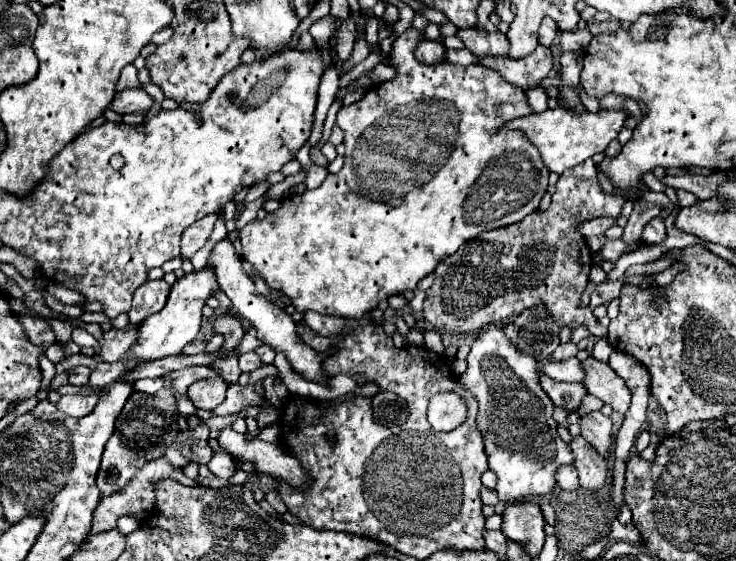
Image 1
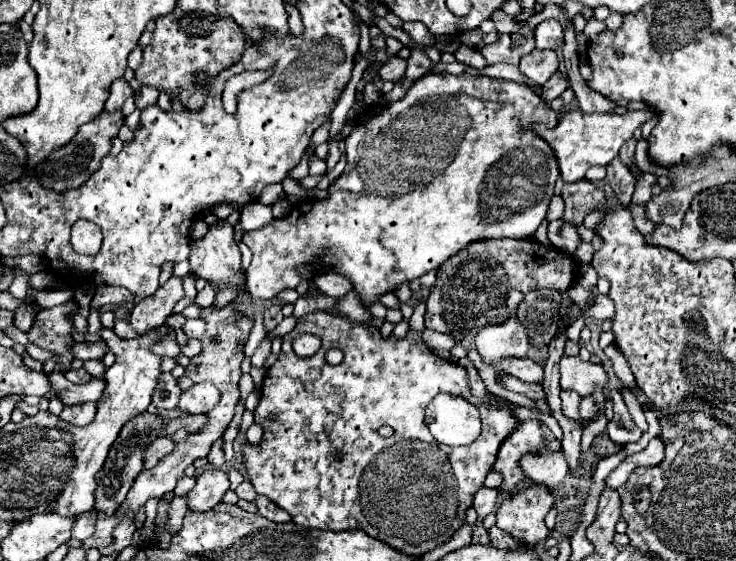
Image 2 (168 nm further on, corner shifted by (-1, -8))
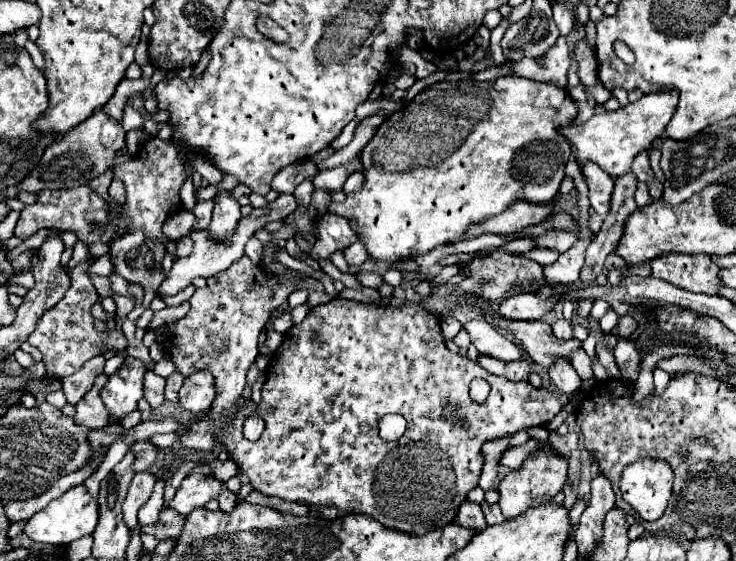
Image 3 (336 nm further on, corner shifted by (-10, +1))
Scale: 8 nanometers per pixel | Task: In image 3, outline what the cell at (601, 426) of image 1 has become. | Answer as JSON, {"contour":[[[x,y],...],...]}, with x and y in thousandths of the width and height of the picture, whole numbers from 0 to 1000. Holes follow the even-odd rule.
{"contour":[[[755,636],[753,647],[745,654],[745,668],[755,686],[755,693],[769,704],[780,704],[788,693],[791,676],[785,672],[785,665],[780,661],[780,654],[769,636]]]}

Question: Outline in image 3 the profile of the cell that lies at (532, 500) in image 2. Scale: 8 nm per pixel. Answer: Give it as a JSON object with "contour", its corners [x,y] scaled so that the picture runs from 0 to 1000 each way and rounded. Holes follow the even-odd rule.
{"contour":[[[734,793],[728,804],[717,811],[717,818],[709,825],[707,836],[693,840],[677,865],[679,879],[679,907],[688,925],[698,925],[707,914],[712,914],[720,904],[731,904],[734,897],[747,893],[758,875],[764,875],[764,865],[769,857],[769,840],[772,840],[772,822],[755,807],[745,793]]]}

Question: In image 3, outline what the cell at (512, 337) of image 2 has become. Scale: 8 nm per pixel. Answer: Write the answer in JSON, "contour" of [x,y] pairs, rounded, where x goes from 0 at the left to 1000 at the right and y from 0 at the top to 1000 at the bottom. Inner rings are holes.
{"contour":[[[704,522],[701,529],[690,529],[679,540],[679,561],[693,570],[731,570],[736,569],[753,549],[745,535],[735,535],[723,522]]]}

